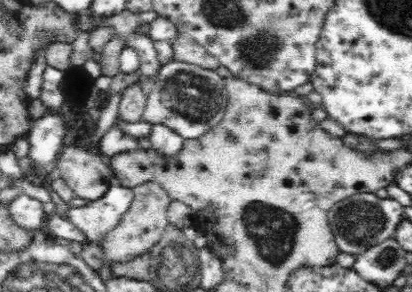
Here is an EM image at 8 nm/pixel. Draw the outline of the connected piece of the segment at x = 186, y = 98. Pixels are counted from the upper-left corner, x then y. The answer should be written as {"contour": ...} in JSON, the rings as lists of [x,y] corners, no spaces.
{"contour":[[[172,61],[161,65],[157,76],[146,91],[146,105],[141,121],[162,123],[184,139],[202,137],[218,125],[226,113],[228,99],[224,78],[215,70],[206,69],[191,63]]]}

